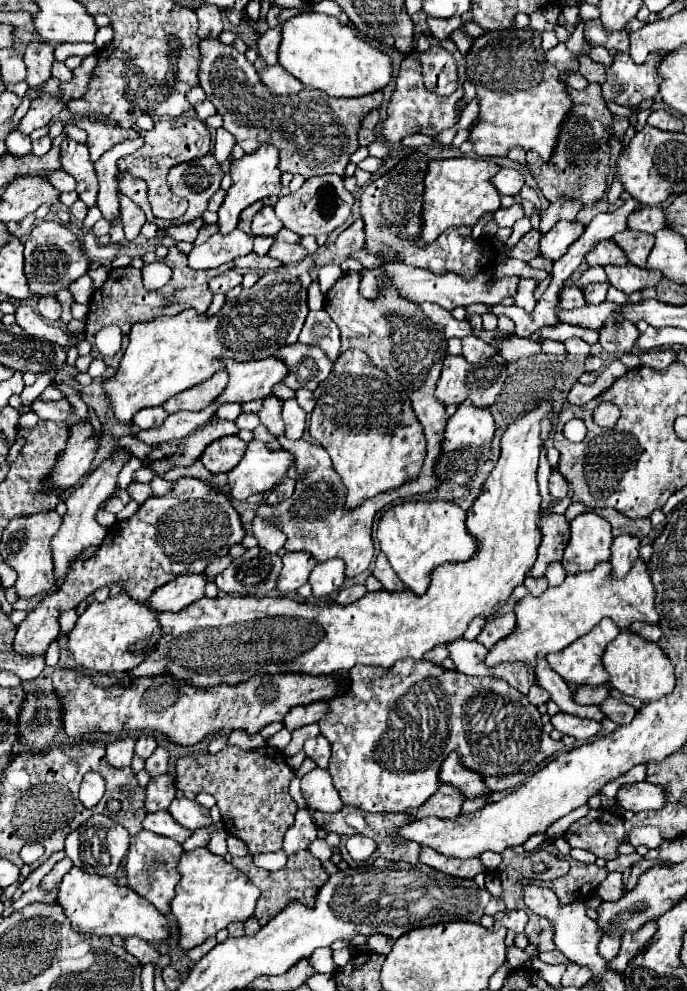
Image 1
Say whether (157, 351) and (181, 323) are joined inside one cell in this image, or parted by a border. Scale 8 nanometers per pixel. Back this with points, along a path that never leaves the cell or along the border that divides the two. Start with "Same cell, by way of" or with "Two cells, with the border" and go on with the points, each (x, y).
Same cell, by way of (166, 352)

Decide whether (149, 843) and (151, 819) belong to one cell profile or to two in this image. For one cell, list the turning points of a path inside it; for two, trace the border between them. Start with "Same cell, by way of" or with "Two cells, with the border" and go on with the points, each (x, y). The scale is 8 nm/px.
Two cells, with the border (143, 829), (153, 832), (154, 834), (159, 834), (160, 836), (167, 836), (168, 838), (175, 840), (179, 845), (182, 845)

